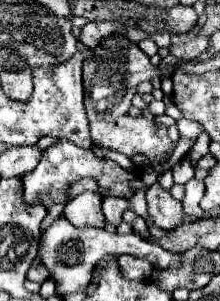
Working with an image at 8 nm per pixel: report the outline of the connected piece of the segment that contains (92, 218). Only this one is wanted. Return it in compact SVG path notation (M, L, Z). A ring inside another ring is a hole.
M84 192L70 201L64 215L75 226L105 226L105 216L101 212L101 196L95 192Z

